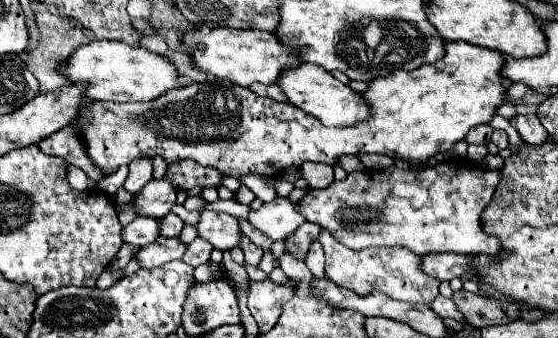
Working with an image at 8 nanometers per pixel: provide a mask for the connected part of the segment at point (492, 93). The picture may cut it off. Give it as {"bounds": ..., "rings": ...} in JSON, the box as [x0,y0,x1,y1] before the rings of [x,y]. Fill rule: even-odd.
{"bounds":[72,41,504,179],"rings":[[[448,41],[444,43],[444,57],[440,61],[422,65],[412,71],[396,71],[386,77],[376,77],[368,83],[368,89],[362,93],[370,105],[368,121],[352,127],[326,127],[290,103],[280,103],[270,97],[260,97],[246,87],[234,83],[224,83],[218,79],[206,83],[192,83],[156,101],[124,103],[116,105],[114,101],[90,101],[80,105],[80,113],[72,127],[78,129],[80,139],[88,149],[90,161],[102,169],[104,175],[114,173],[120,165],[130,165],[138,157],[164,157],[168,165],[178,159],[192,159],[200,165],[220,169],[226,177],[240,179],[242,175],[268,175],[278,177],[288,167],[300,167],[306,161],[336,165],[342,155],[358,153],[378,153],[388,157],[400,157],[412,163],[426,163],[428,157],[450,151],[456,141],[462,141],[466,133],[480,125],[488,123],[498,105],[504,103],[504,79],[500,79],[502,53],[492,49],[468,45],[466,41]]]}

